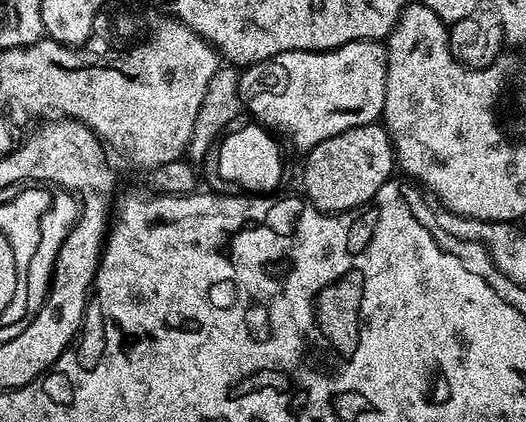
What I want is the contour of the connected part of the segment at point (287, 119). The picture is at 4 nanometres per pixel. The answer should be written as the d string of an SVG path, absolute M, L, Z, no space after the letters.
M358 37L353 43L333 46L331 51L287 51L263 63L244 67L239 76L240 98L255 122L277 132L285 131L293 145L307 153L346 129L375 123L383 116L387 69L388 48L372 37Z

